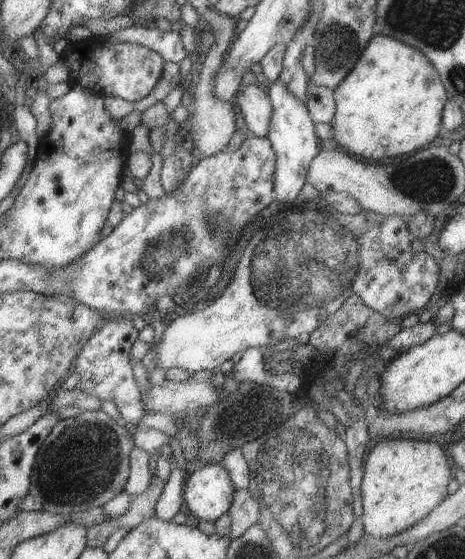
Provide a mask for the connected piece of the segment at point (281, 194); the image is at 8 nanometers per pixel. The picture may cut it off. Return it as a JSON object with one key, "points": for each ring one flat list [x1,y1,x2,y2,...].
{"points":[[277,77,264,87,271,104,271,117,266,138,275,152,274,197,279,202,298,202,299,189,306,182,305,170,317,153,318,137,315,136,314,122,303,102,288,92,285,84]]}

